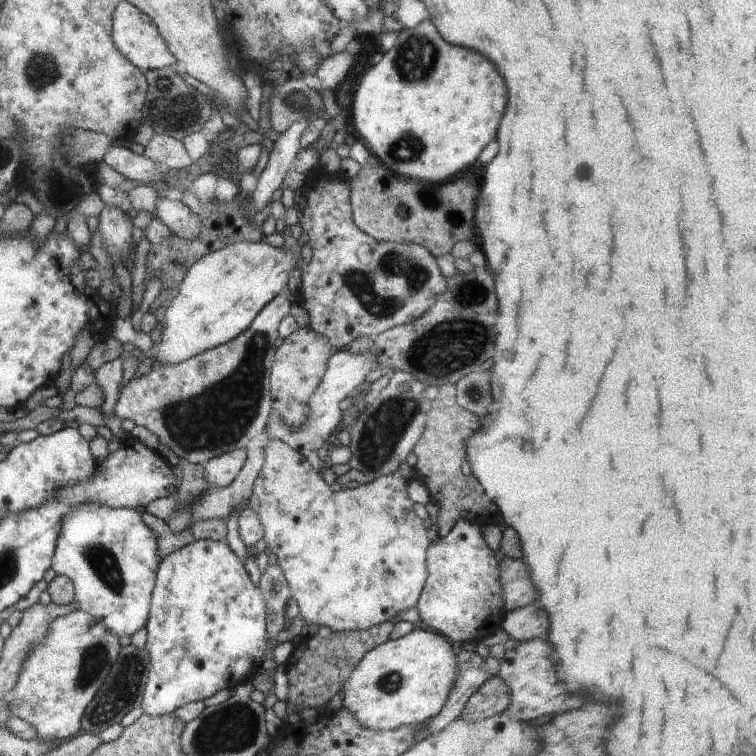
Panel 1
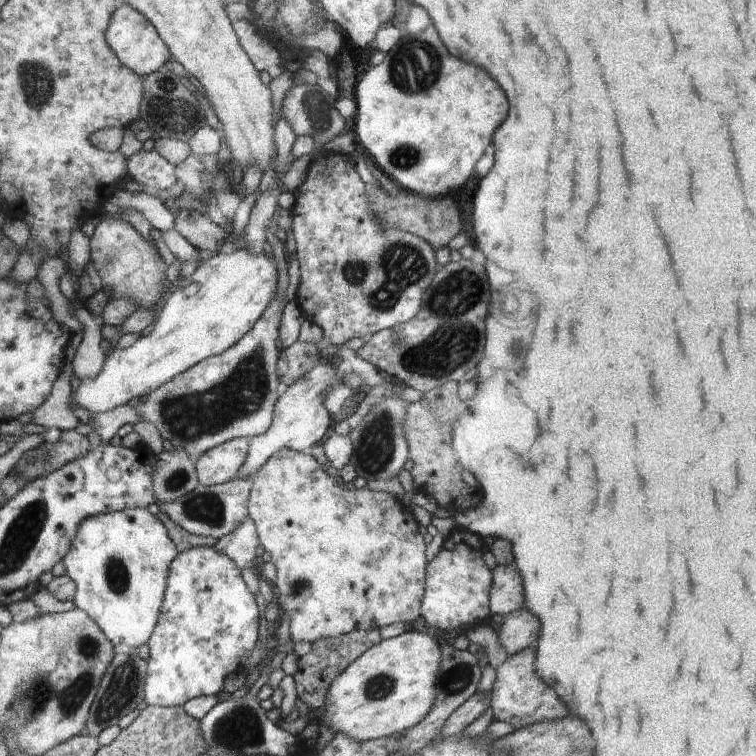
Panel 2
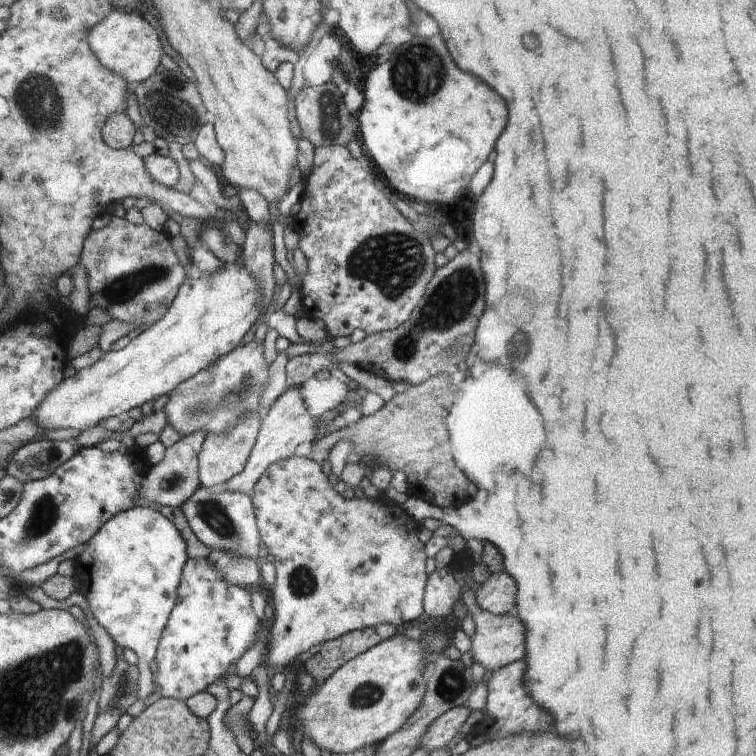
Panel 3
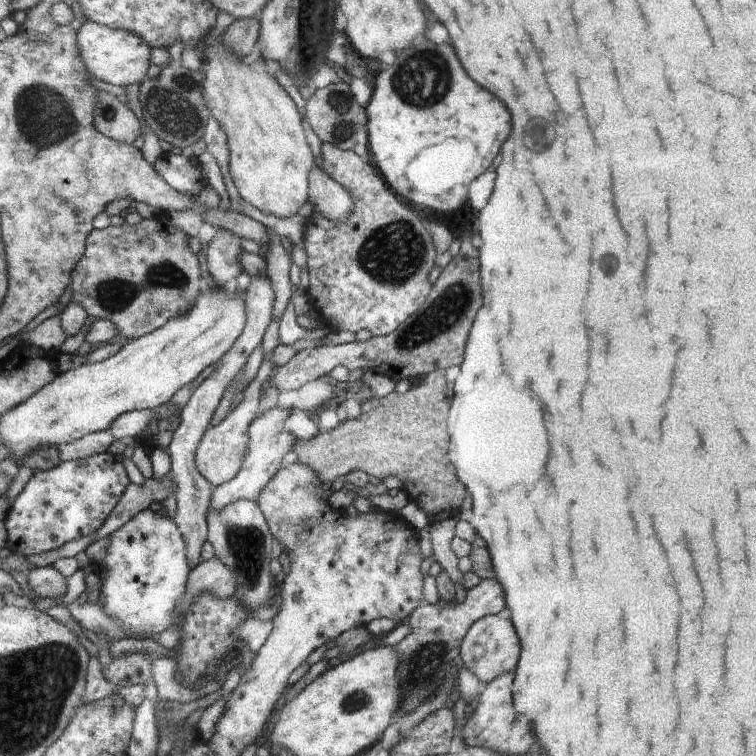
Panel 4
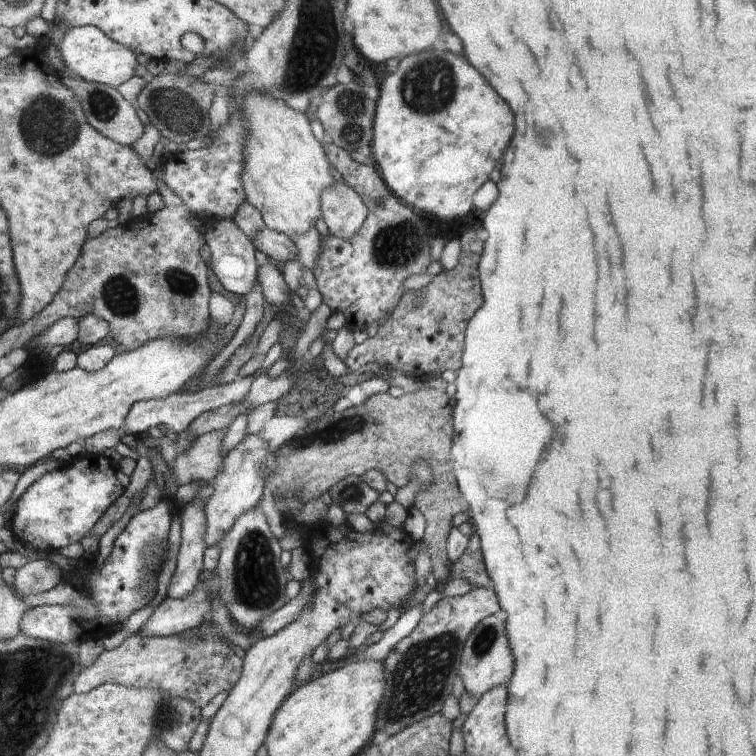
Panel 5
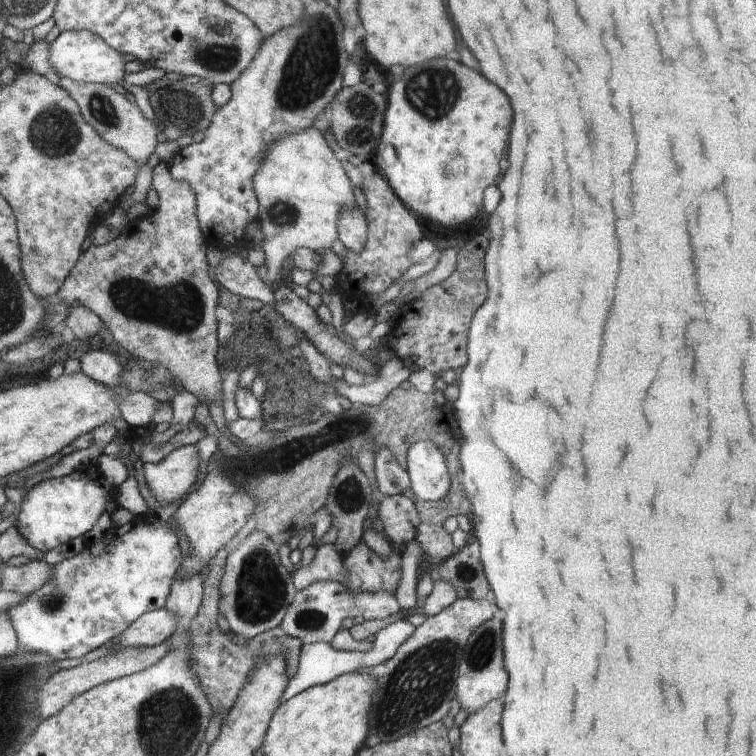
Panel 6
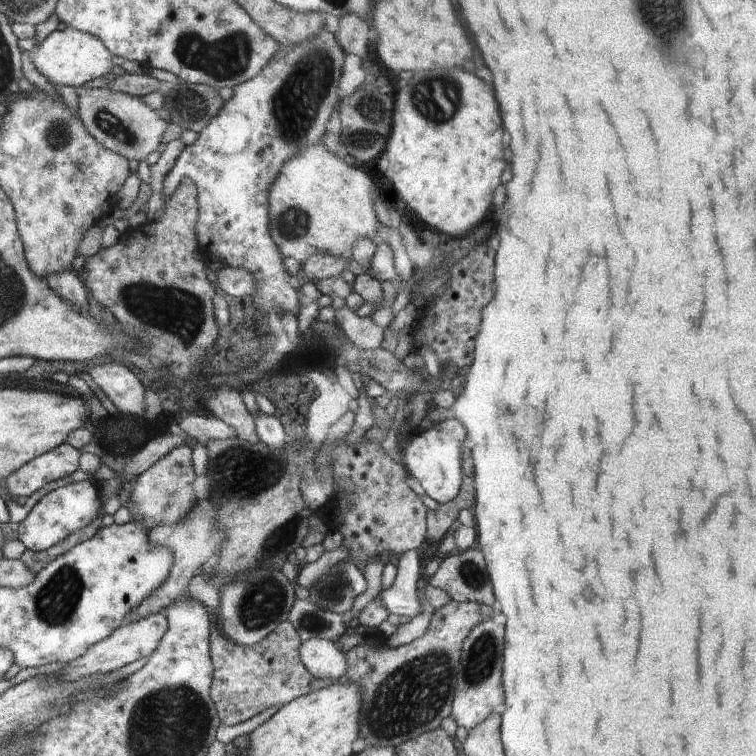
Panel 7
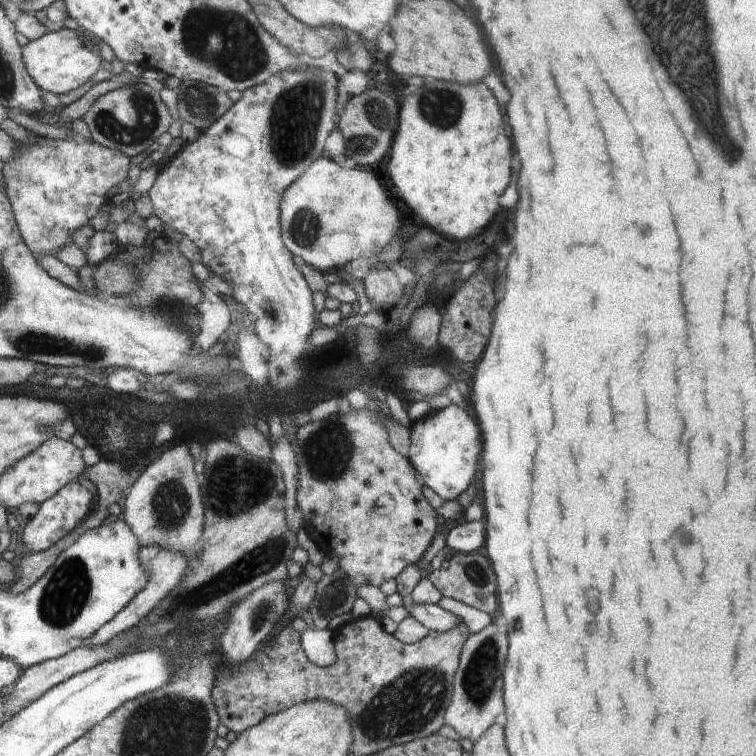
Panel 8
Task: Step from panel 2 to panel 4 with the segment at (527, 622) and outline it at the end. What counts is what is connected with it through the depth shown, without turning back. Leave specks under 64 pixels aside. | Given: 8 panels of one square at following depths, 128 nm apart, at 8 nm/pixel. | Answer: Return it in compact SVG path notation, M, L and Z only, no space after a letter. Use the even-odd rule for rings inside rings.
M446 518L444 520L432 521L429 526L429 533L435 560L441 564L441 568L454 584L462 585L464 573L458 568L456 555L450 548L454 527L459 518ZM486 615L472 626L462 642L463 665L476 674L479 682L488 684L502 674L512 672L516 668L520 656L520 642L512 628L512 622L508 618L500 618L498 615Z

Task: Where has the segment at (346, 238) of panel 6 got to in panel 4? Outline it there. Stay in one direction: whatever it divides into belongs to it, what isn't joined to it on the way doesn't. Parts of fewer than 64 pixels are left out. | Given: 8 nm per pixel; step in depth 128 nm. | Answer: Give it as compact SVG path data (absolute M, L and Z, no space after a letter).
M314 166L309 177L309 202L324 218L340 224L348 220L354 210L354 200L348 190L338 182L334 182L324 169Z

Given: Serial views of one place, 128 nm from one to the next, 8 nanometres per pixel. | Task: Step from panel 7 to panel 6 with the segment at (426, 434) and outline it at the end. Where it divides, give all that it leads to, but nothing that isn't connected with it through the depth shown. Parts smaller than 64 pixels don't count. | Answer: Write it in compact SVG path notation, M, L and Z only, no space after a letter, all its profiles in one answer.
M421 440L409 449L406 471L414 502L440 500L452 488L448 459L435 442Z

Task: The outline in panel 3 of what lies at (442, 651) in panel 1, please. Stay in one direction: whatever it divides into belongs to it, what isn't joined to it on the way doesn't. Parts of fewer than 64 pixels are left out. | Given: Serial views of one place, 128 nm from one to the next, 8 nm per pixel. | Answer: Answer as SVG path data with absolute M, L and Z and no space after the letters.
M405 634L381 640L372 649L365 650L342 665L324 685L318 686L316 690L312 688L305 700L294 706L292 727L300 726L303 734L309 736L320 750L328 750L331 754L360 752L366 746L379 745L402 728L414 714L414 710L422 704L422 698L426 694L427 675L426 652L421 640L414 640Z

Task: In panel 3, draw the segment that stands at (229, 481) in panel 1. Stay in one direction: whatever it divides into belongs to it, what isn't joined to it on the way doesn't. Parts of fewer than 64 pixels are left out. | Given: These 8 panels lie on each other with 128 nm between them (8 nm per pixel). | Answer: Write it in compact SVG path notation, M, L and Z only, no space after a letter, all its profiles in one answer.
M250 414L250 418L242 418L242 422L238 422L230 430L224 430L222 434L206 436L198 453L199 481L201 484L204 487L216 486L220 488L226 481L240 474L248 464L260 428L261 419L258 418L257 414Z

